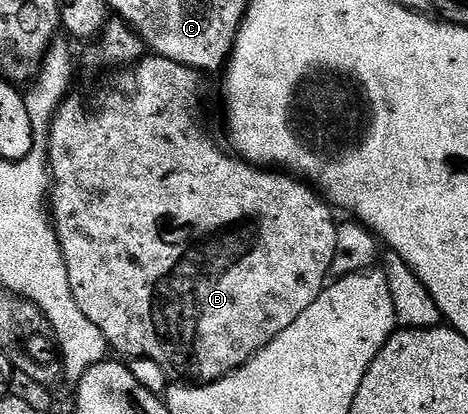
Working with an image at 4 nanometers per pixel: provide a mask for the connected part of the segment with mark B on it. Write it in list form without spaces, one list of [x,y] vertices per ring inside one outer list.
[[[147,54],[138,64],[122,69],[116,76],[119,77],[115,80],[115,88],[101,89],[96,94],[95,101],[92,104],[86,104],[81,97],[75,96],[75,94],[68,95],[57,110],[56,116],[51,123],[49,133],[49,175],[51,178],[49,211],[51,213],[51,222],[55,225],[59,245],[63,251],[65,266],[69,270],[69,290],[73,290],[73,298],[77,301],[77,306],[81,306],[81,311],[85,313],[85,318],[89,318],[89,322],[93,322],[93,326],[97,326],[97,330],[101,330],[101,334],[105,334],[108,345],[114,351],[116,348],[120,352],[120,354],[118,353],[120,357],[152,359],[153,362],[157,362],[161,366],[168,378],[174,378],[179,382],[188,380],[192,385],[211,384],[215,380],[220,380],[222,376],[227,376],[233,370],[237,370],[249,358],[256,356],[262,348],[269,346],[269,342],[273,342],[273,338],[277,338],[277,334],[281,334],[281,330],[286,330],[287,327],[293,326],[293,322],[297,322],[297,318],[301,318],[301,314],[305,314],[305,310],[309,310],[309,306],[313,306],[315,299],[323,293],[323,289],[328,287],[331,267],[333,266],[333,254],[337,247],[337,230],[339,229],[339,224],[336,223],[334,216],[336,213],[333,211],[332,205],[328,204],[316,189],[300,180],[298,176],[292,176],[282,170],[268,170],[262,166],[249,164],[246,160],[239,159],[238,156],[228,151],[224,145],[223,149],[199,125],[199,103],[203,100],[203,84],[199,81],[201,76],[196,69],[186,68],[185,65],[173,62],[164,56]]]

